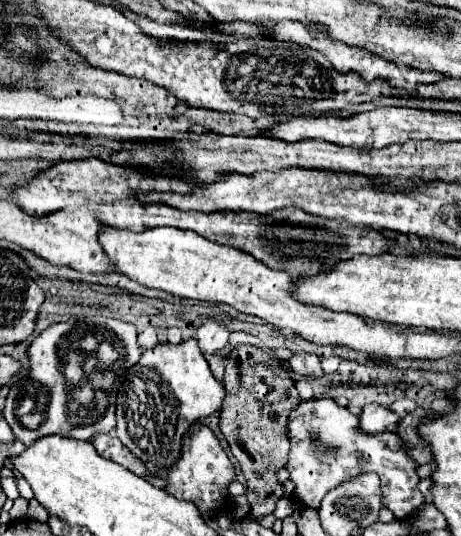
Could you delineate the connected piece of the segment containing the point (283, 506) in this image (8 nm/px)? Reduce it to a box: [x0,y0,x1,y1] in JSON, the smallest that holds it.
[274,499,294,519]

